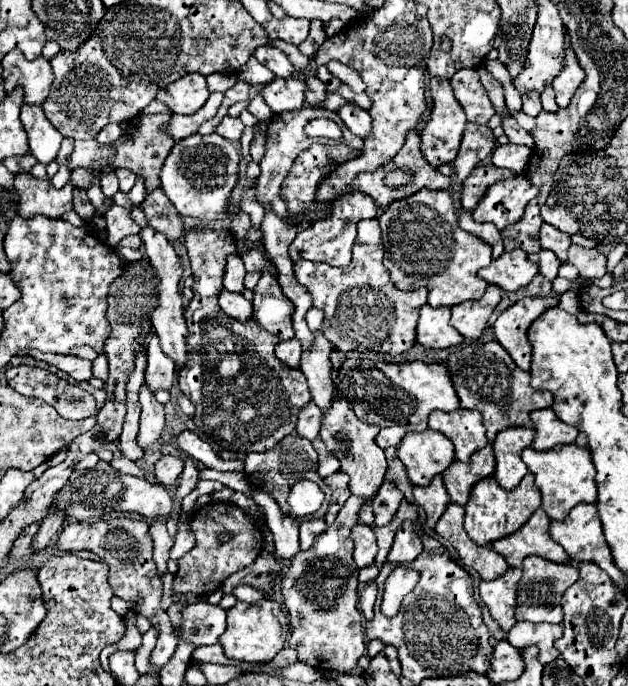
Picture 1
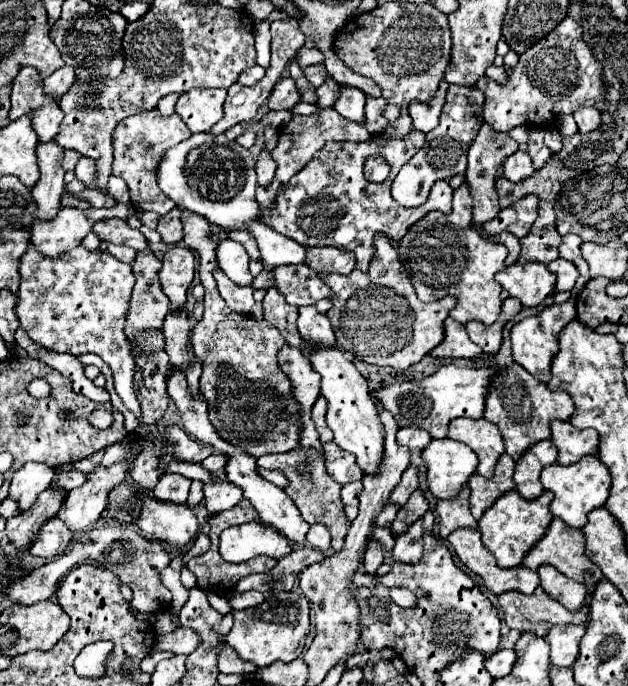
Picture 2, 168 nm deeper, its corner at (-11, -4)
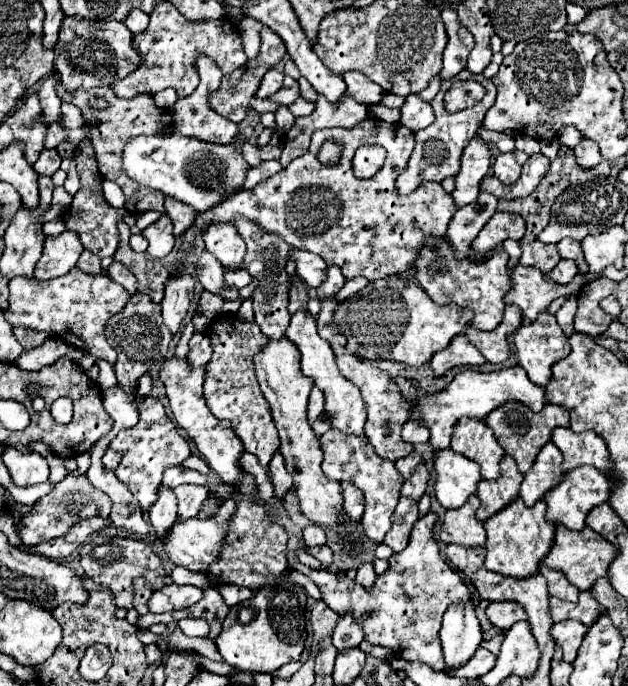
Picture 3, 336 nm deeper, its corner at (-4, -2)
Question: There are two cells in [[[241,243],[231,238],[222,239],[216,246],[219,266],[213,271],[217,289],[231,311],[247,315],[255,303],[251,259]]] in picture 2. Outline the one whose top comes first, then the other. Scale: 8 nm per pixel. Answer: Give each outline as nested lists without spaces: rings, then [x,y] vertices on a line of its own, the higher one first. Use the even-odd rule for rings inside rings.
[[[231,238],[222,239],[216,246],[216,259],[220,269],[236,285],[252,286],[251,259],[241,243]]]
[[[220,266],[216,267],[213,271],[214,279],[217,283],[217,289],[226,302],[231,311],[247,315],[251,313],[252,306],[255,303],[254,297],[252,297],[252,286],[236,285],[234,281],[231,281],[220,269]]]

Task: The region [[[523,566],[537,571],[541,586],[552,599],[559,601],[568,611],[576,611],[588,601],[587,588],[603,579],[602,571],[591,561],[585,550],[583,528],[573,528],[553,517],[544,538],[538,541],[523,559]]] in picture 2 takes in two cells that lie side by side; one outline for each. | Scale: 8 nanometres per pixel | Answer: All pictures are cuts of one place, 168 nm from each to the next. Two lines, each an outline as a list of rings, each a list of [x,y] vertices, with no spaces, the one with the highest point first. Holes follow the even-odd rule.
[[[553,517],[548,531],[544,538],[538,541],[523,559],[523,566],[532,571],[537,571],[540,566],[552,566],[562,573],[562,575],[573,579],[578,583],[590,588],[603,579],[602,571],[596,563],[591,561],[585,550],[585,535],[583,528],[573,528],[561,521],[560,518]]]
[[[540,566],[537,573],[544,591],[568,611],[576,611],[588,601],[586,586],[562,575],[552,566]]]

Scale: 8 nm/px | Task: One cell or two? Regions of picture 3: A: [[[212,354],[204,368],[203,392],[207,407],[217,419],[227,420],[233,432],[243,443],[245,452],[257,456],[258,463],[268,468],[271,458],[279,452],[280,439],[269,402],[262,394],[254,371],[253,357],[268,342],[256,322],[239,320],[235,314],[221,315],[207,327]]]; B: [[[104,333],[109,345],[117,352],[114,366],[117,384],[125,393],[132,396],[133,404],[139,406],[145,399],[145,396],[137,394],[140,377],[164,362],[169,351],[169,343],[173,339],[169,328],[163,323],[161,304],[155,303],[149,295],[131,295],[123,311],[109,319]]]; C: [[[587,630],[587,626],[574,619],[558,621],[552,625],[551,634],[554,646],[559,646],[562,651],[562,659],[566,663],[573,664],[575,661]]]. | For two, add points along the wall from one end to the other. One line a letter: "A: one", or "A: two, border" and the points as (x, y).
A: one
B: one
C: one

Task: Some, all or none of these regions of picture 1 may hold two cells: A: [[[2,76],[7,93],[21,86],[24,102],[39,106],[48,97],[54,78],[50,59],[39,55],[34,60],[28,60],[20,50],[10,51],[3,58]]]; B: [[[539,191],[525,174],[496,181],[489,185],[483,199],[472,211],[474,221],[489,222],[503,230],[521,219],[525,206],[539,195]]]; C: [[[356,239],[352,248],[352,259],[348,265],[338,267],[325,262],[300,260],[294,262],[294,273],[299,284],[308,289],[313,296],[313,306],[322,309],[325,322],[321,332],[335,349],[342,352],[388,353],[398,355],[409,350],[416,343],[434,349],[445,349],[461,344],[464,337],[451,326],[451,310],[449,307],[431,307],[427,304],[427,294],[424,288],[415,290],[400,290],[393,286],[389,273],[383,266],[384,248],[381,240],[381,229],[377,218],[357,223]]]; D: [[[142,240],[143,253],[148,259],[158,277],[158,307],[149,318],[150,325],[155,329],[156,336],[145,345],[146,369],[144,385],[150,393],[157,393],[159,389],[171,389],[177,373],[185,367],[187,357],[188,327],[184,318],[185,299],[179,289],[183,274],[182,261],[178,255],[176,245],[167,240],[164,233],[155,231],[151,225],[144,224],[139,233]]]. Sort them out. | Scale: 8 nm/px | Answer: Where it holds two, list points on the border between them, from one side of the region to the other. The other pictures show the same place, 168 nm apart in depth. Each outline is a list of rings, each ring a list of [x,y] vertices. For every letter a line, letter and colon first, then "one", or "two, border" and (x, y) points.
A: one
B: one
C: two, border (426, 304), (423, 304), (418, 310), (415, 326), (416, 341)
D: two, border (155, 336), (159, 340), (160, 349), (173, 361), (177, 372)

